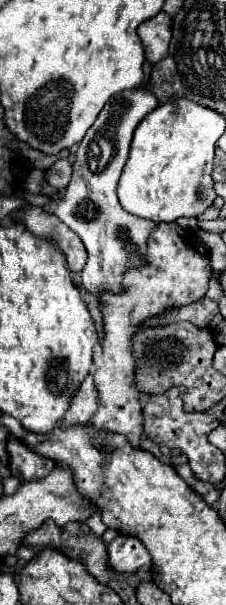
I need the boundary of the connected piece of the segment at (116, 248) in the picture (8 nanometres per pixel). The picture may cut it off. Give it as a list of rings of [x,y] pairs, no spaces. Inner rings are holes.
[[[148,88],[124,90],[104,106],[104,112],[96,118],[94,126],[86,132],[84,140],[76,150],[72,164],[72,178],[66,192],[58,202],[52,202],[52,214],[56,214],[68,228],[72,228],[88,250],[86,266],[82,268],[82,286],[96,298],[104,292],[120,294],[122,276],[134,264],[138,266],[146,256],[146,240],[156,228],[154,222],[130,216],[118,202],[116,186],[122,168],[128,160],[132,134],[140,120],[158,106],[156,96]]]

